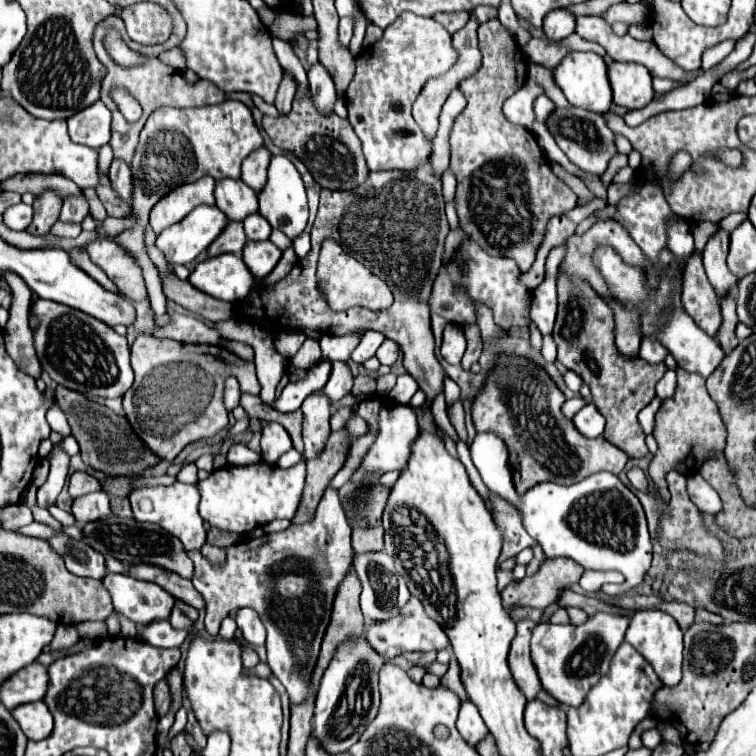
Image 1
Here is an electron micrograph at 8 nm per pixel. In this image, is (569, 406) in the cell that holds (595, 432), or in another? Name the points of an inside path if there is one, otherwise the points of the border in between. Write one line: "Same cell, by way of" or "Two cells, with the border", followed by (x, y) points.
Two cells, with the border (572, 419), (576, 416), (576, 413), (579, 412), (579, 410), (582, 410), (590, 401)

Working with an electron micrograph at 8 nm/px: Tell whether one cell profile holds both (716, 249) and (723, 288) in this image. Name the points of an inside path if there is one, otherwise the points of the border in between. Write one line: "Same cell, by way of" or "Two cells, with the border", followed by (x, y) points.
Same cell, by way of (719, 269)

